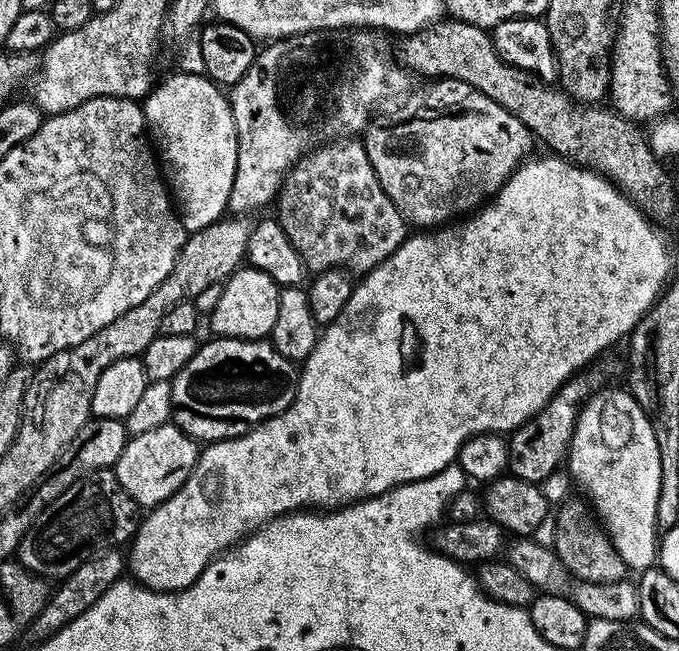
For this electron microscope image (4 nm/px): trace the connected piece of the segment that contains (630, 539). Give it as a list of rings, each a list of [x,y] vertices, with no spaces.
[[[608,386],[605,387],[603,392],[597,392],[584,405],[584,409],[580,412],[580,421],[572,439],[572,450],[566,464],[570,469],[573,481],[578,485],[579,491],[581,488],[585,492],[583,495],[590,501],[591,507],[594,509],[600,523],[604,525],[604,531],[608,533],[609,538],[614,542],[618,554],[622,554],[622,562],[626,562],[626,566],[633,573],[643,574],[647,572],[658,560],[658,532],[656,536],[656,531],[661,527],[658,522],[658,494],[662,494],[662,454],[658,450],[658,438],[654,438],[654,426],[650,422],[648,415],[642,410],[642,406],[638,406],[638,402],[632,397],[631,391],[624,389],[623,392],[620,388]]]

